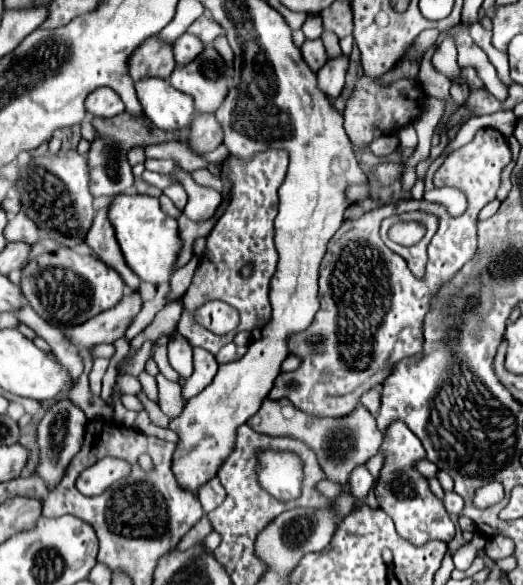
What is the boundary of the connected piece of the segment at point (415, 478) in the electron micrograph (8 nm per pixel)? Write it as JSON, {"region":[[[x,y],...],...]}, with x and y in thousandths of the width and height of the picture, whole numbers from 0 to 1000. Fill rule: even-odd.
{"region":[[[753,721],[734,749],[730,759],[730,773],[738,776],[738,793],[730,800],[727,817],[719,821],[719,848],[727,858],[727,868],[738,872],[738,879],[746,879],[746,885],[757,896],[757,909],[772,920],[784,923],[792,933],[811,933],[822,923],[845,923],[845,926],[860,926],[872,913],[872,899],[860,889],[849,862],[841,851],[834,851],[826,844],[826,838],[818,834],[818,824],[807,810],[799,810],[788,797],[792,783],[788,779],[772,779],[765,786],[765,749],[795,749],[772,721]]]}

